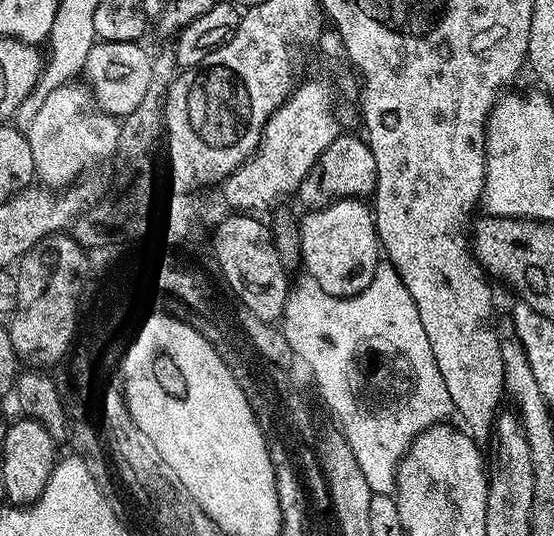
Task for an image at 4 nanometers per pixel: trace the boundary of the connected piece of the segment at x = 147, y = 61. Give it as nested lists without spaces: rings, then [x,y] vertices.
[[[97,41],[86,53],[82,75],[83,78],[86,77],[84,78],[86,84],[101,111],[115,117],[123,117],[134,112],[134,109],[141,104],[146,89],[153,81],[151,71],[153,56],[149,52],[144,52],[140,46],[139,42]]]

